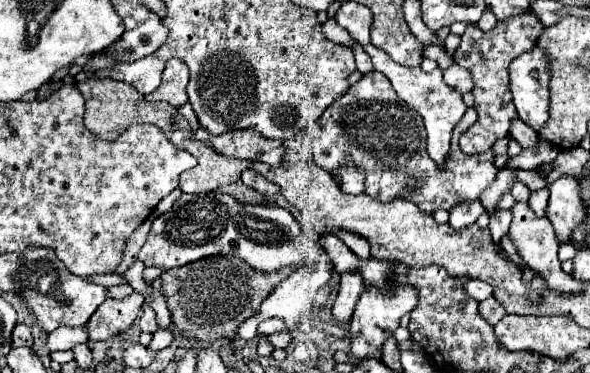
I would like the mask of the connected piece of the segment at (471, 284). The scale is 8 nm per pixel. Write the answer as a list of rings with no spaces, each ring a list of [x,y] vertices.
[[[468,280],[464,284],[464,288],[466,288],[466,296],[474,298],[478,302],[482,302],[482,300],[486,300],[486,298],[492,296],[492,286],[486,284],[486,282],[482,282],[482,280]]]

